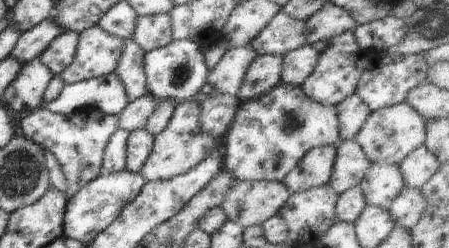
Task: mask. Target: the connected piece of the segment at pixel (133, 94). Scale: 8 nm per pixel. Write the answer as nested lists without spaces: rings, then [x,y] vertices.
[[[132,38],[123,40],[122,52],[114,73],[127,90],[129,102],[148,94],[143,67],[145,53]]]

